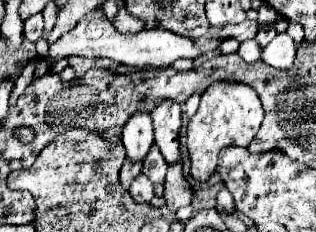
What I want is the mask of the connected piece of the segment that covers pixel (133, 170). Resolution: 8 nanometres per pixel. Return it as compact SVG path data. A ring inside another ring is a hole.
M128 160L124 162L124 166L120 170L120 184L124 186L124 190L130 188L130 182L140 174L140 170L142 170L142 162L138 162L138 164L132 164Z

